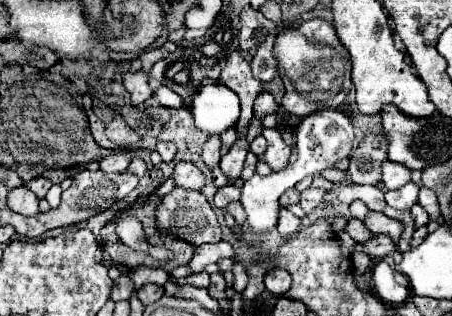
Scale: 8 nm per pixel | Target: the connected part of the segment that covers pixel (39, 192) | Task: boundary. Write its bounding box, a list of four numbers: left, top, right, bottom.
[25,177,53,199]

